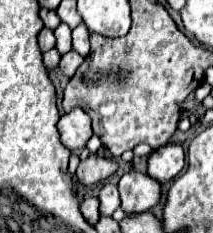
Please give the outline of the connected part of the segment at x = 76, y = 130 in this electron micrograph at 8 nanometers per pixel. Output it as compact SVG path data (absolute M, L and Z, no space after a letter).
M73 108L73 112L63 114L57 128L61 132L61 142L73 152L83 150L87 140L93 136L91 120L81 108Z

